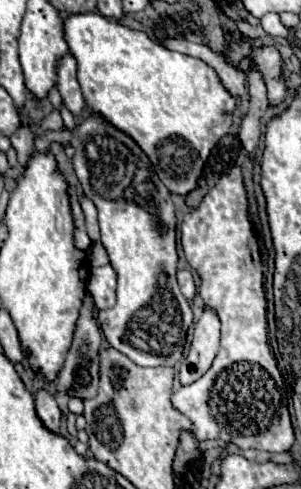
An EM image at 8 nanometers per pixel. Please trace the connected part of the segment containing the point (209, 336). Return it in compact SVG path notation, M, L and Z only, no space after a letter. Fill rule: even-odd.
M204 309L202 317L196 323L190 351L186 359L180 363L178 377L182 385L194 383L198 377L202 377L210 369L218 351L218 341L220 341L218 317L214 317L214 311Z

